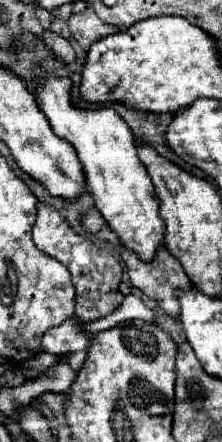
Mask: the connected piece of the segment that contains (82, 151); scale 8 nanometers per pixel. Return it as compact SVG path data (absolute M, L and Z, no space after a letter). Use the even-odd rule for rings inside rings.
M39 79L35 97L41 111L47 115L53 131L67 139L83 163L87 177L87 191L95 199L95 207L117 233L123 247L133 251L141 261L153 261L161 245L165 245L165 221L159 215L159 199L151 177L141 163L135 147L135 137L123 119L109 107L97 111L83 111L71 105L71 79Z

